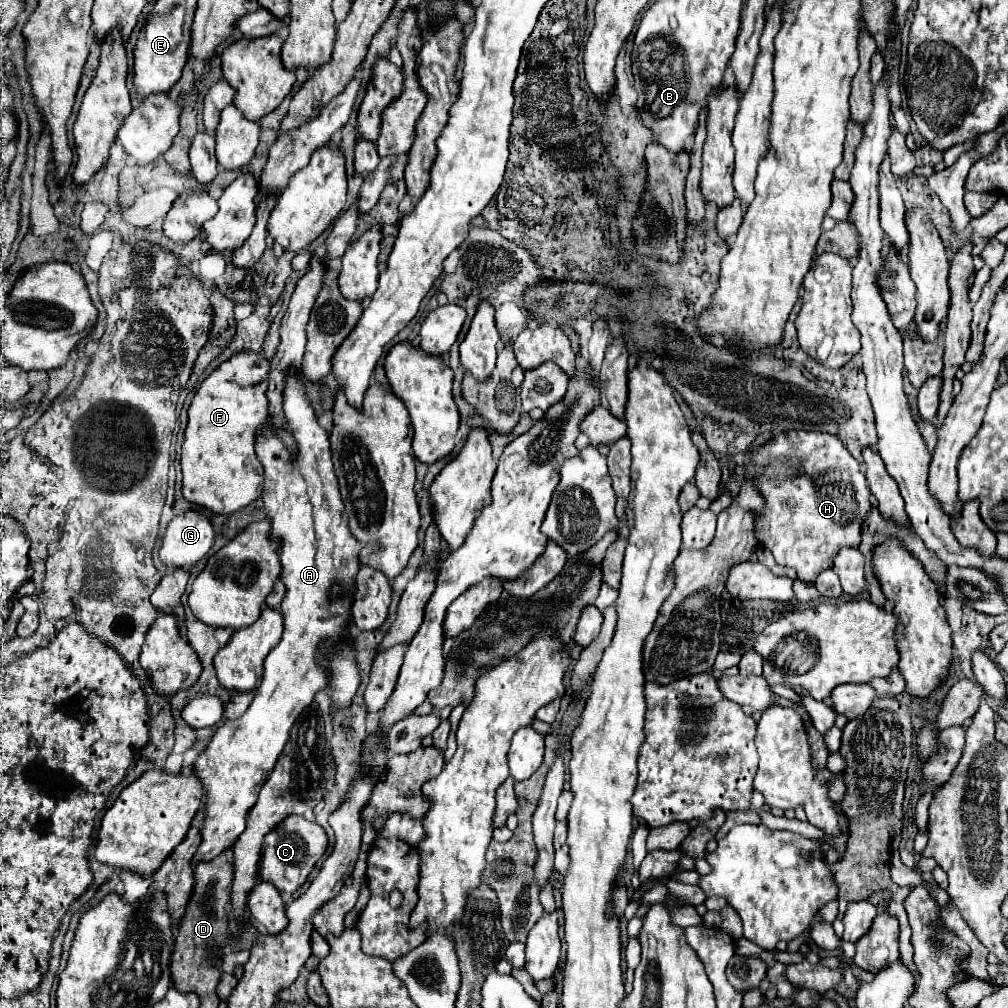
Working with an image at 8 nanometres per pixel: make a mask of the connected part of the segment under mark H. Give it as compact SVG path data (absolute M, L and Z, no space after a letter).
M789 431L779 433L765 447L755 449L745 455L747 475L743 481L757 483L761 495L765 495L767 507L763 515L757 519L757 539L769 549L777 561L777 565L793 567L797 571L797 579L803 583L815 583L817 575L833 565L833 559L841 547L859 547L861 543L861 523L871 505L869 485L859 461L855 461L845 445L829 435L829 433L805 433L805 431Z

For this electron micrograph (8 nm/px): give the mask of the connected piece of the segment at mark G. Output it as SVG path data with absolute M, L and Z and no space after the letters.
M187 509L177 513L163 535L159 559L167 567L189 569L211 549L215 541L215 529L209 517L201 511Z

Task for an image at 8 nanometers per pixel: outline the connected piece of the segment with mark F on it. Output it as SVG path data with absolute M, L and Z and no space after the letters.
M241 351L235 357L223 361L199 387L189 405L189 423L185 429L185 441L181 451L183 469L183 497L189 503L209 509L211 513L231 515L233 511L253 503L261 495L263 467L255 455L255 433L265 423L267 399L265 387L269 375L269 361L261 353Z

